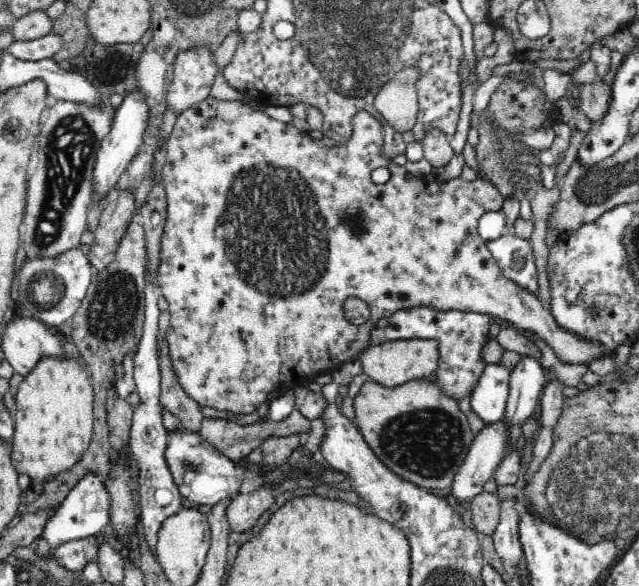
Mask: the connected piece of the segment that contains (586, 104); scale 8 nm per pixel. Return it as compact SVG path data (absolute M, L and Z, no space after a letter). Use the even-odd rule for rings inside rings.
M593 83L582 86L580 109L584 111L587 117L594 123L601 123L605 115L611 109L613 101L613 91L611 84Z

